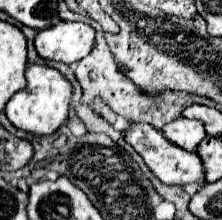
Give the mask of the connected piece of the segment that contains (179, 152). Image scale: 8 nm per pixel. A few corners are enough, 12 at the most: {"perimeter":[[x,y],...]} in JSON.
{"perimeter":[[148,124],[126,142],[164,184],[206,184],[204,162]]}

